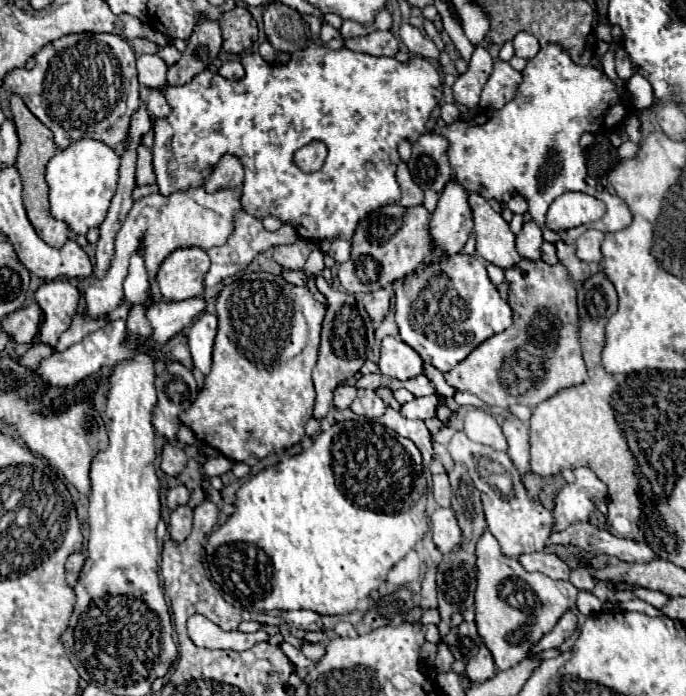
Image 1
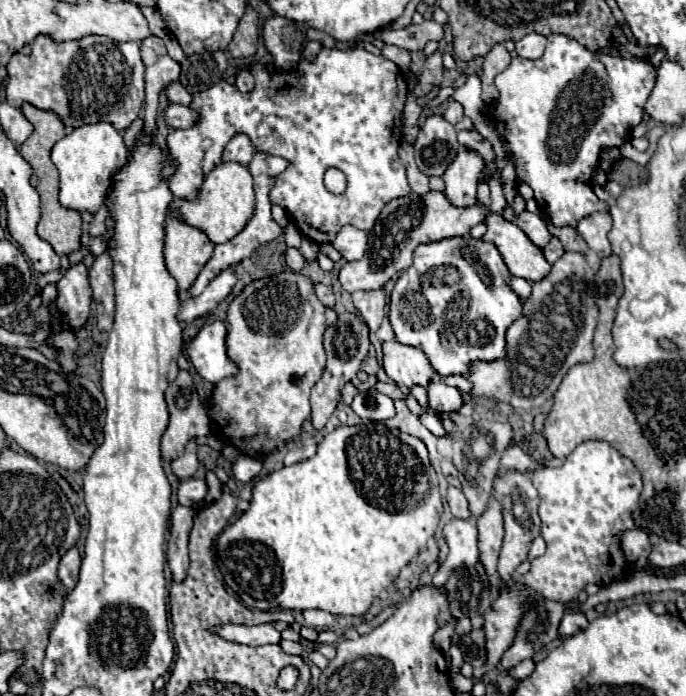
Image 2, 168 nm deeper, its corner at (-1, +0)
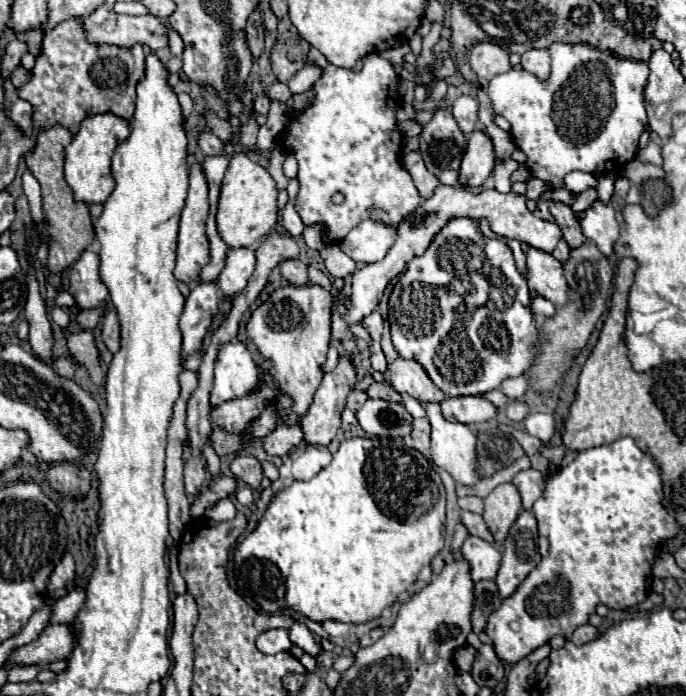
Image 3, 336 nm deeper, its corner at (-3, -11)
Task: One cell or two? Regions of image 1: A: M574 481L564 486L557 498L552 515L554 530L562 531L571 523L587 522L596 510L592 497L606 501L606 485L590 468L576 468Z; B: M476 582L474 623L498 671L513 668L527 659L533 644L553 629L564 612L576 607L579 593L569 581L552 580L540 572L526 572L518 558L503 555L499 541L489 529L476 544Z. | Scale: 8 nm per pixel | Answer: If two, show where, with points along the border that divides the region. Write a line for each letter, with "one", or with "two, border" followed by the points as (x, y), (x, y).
A: one
B: one

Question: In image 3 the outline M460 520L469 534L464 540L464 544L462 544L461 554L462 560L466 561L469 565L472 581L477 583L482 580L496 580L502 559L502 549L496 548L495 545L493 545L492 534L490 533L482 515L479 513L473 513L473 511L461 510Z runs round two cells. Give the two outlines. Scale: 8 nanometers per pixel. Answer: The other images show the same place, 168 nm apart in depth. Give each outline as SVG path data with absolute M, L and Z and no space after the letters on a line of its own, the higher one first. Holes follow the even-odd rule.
M461 510L460 520L463 526L466 527L468 534L475 535L479 537L479 539L484 539L484 541L493 544L492 534L481 514L473 513L473 511Z
M468 535L461 548L462 560L468 563L470 576L473 582L482 580L496 580L502 549L495 545L479 539L475 535Z

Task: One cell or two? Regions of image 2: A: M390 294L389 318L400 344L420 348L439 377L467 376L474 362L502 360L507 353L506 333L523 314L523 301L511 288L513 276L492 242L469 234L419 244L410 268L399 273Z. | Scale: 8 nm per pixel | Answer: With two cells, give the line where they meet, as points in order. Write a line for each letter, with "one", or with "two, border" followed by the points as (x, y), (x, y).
A: one

